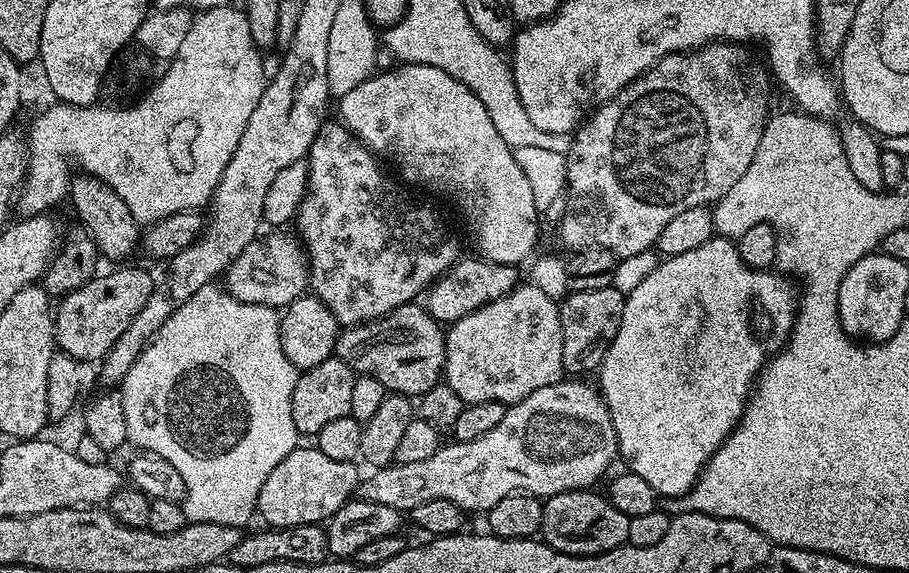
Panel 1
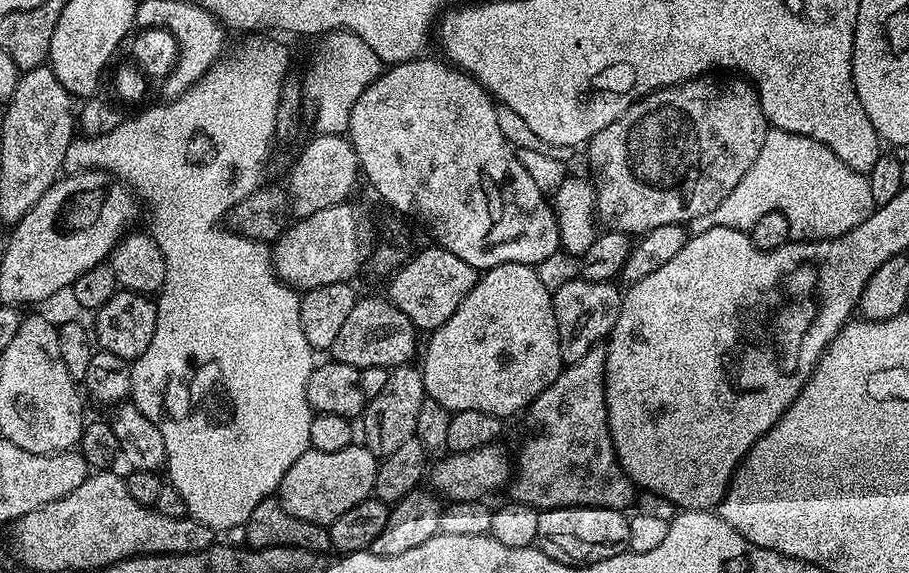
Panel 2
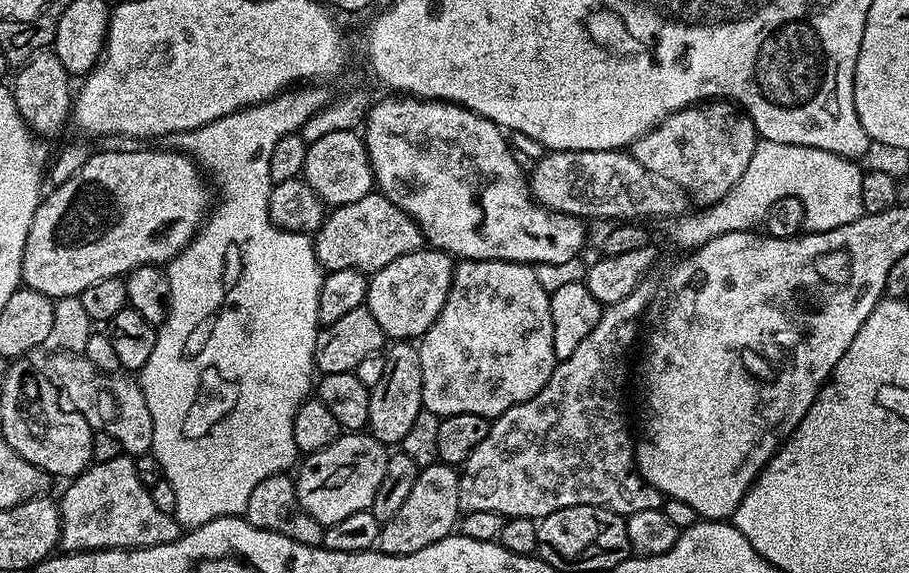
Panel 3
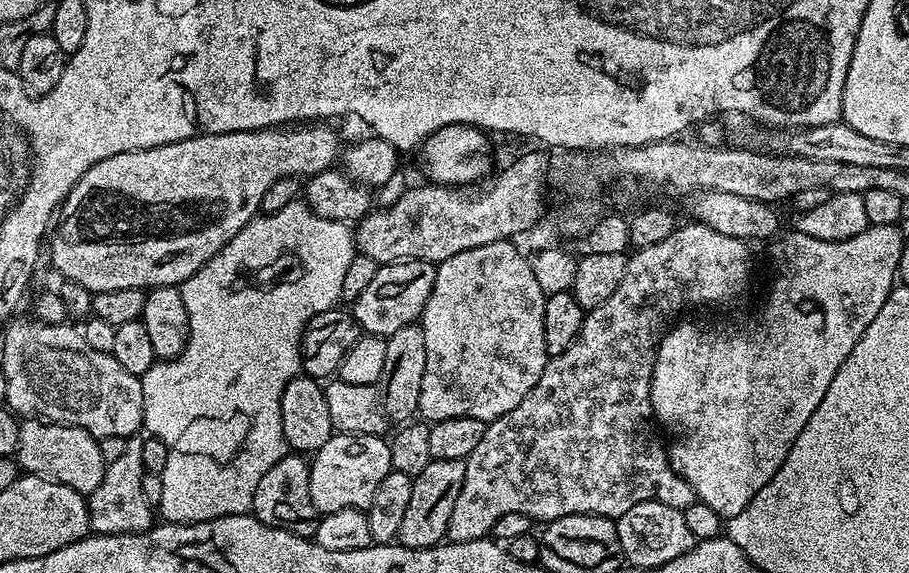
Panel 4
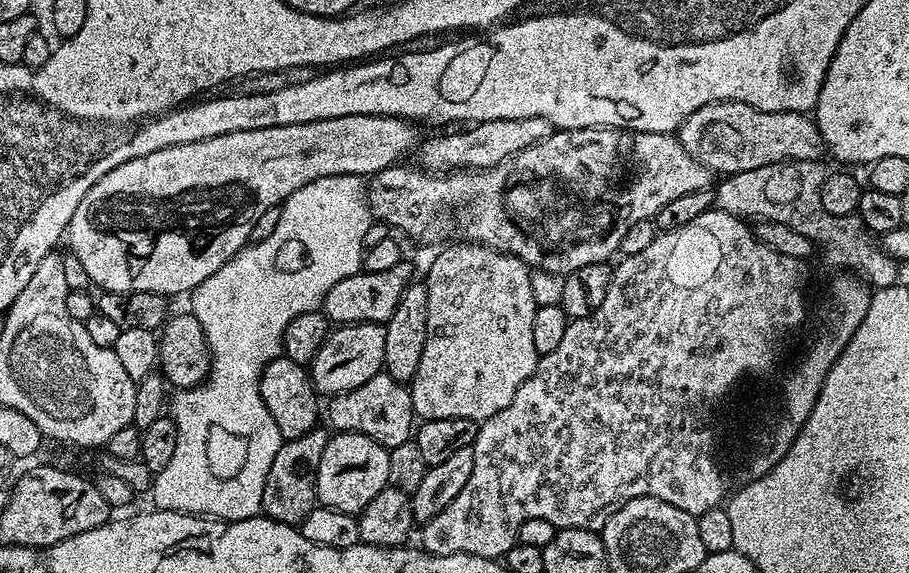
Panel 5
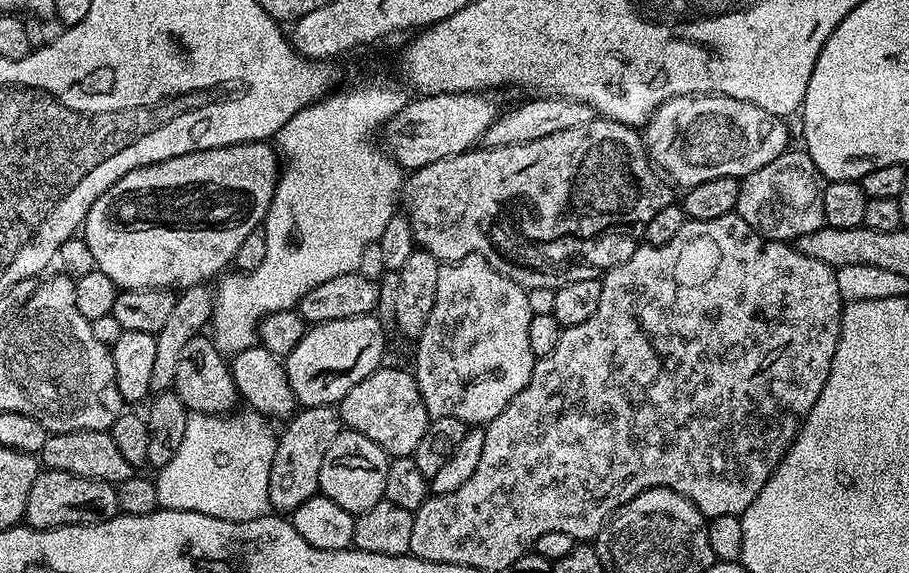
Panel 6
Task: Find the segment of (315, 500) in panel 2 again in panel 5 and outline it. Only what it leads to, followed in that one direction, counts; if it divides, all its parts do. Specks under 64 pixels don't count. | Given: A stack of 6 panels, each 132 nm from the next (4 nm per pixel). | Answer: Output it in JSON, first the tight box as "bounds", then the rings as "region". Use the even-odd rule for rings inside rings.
{"bounds":[316,432,389,514],"region":[[[336,432],[322,450],[316,475],[316,499],[323,507],[359,514],[382,489],[389,487],[389,449],[357,432]]]}

